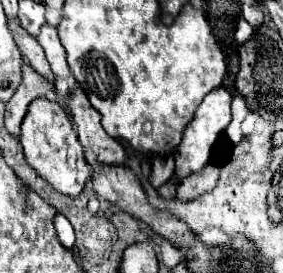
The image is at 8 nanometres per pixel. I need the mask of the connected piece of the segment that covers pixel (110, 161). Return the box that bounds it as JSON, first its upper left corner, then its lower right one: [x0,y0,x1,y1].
[68,87,126,167]

